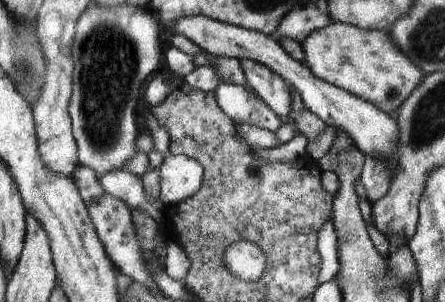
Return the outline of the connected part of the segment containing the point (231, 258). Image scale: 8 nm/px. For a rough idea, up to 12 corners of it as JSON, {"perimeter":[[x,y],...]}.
{"perimeter":[[246,240],[226,250],[226,268],[249,282],[266,270],[262,250]]}

